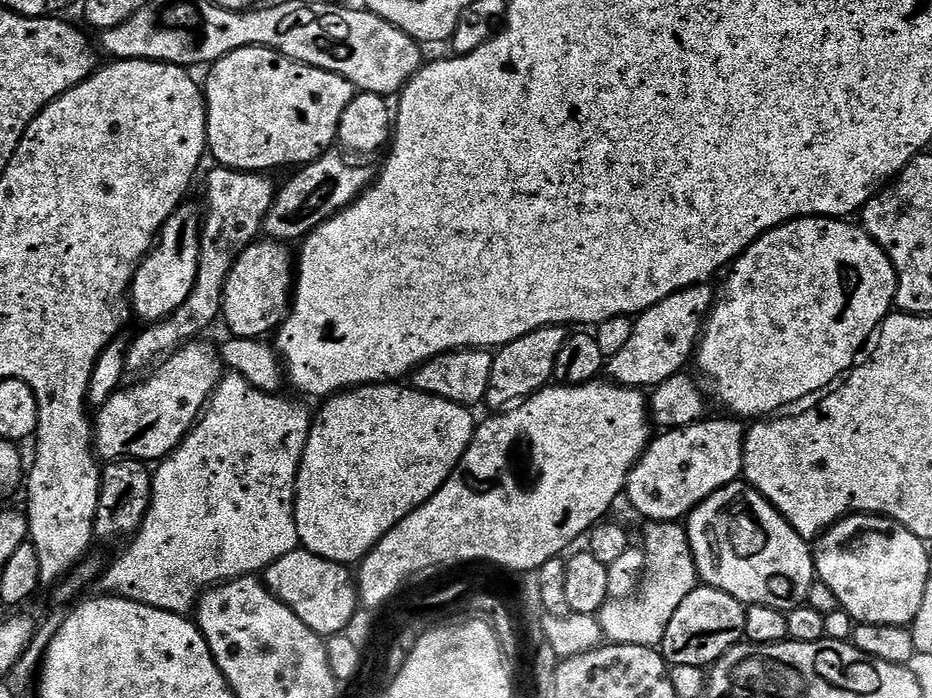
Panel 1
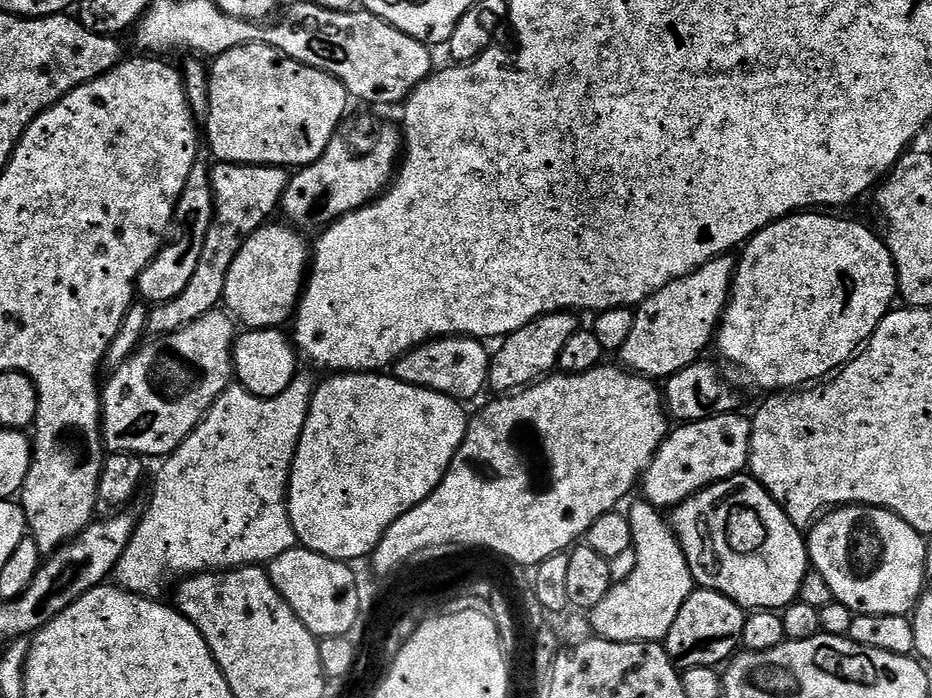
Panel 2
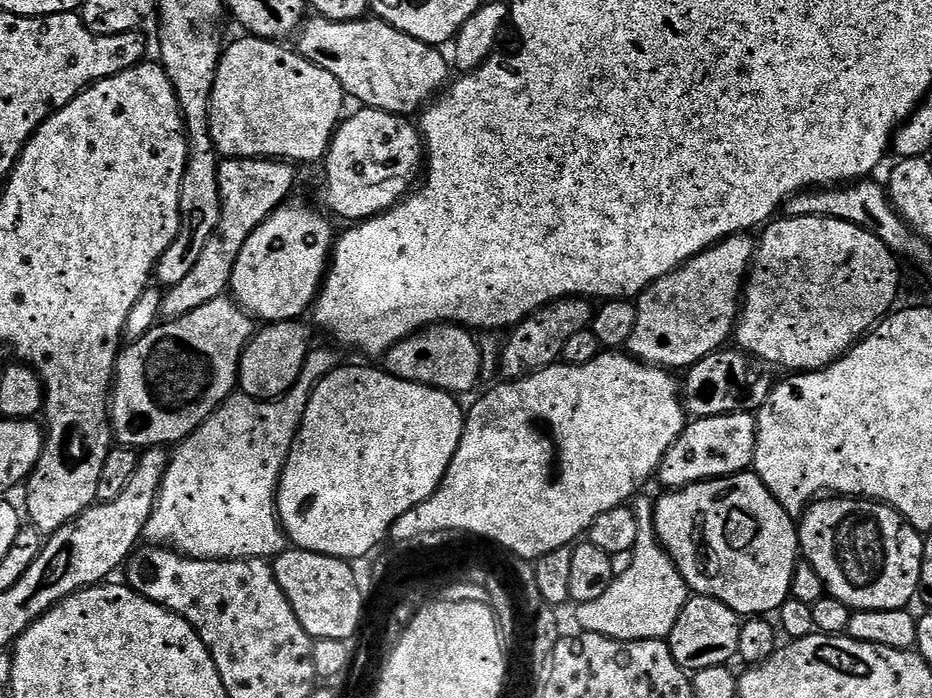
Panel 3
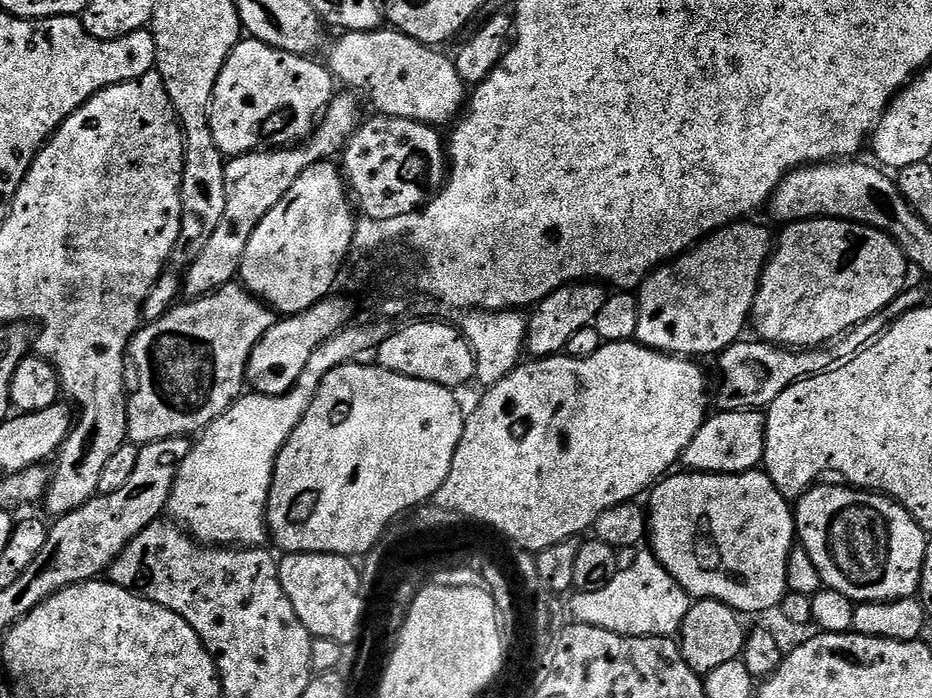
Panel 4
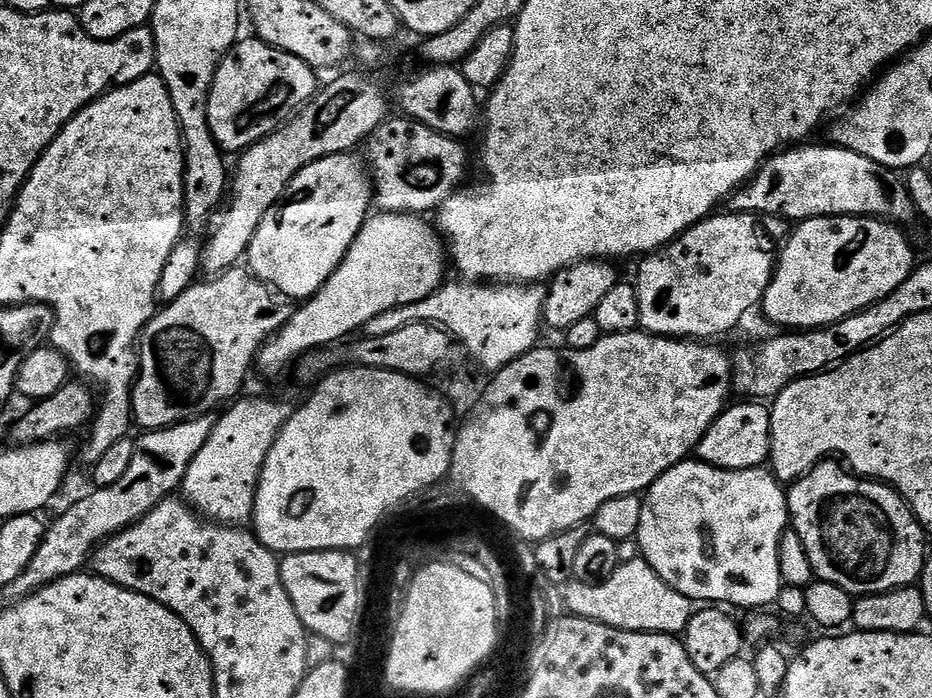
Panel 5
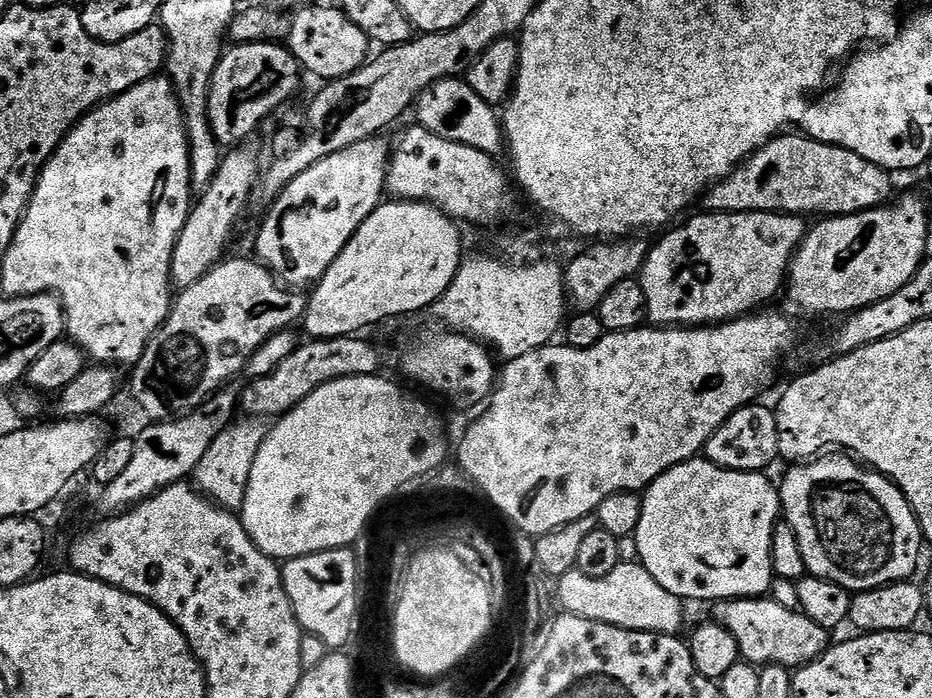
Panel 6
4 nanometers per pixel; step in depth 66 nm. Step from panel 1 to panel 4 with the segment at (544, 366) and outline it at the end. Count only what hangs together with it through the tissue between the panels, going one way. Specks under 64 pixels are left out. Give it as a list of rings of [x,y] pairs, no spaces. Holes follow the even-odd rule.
[[[599,282],[567,284],[551,292],[531,309],[527,317],[528,333],[524,339],[527,355],[532,358],[561,355],[567,349],[570,338],[578,334],[578,330],[586,330],[595,325],[609,295],[609,289]]]

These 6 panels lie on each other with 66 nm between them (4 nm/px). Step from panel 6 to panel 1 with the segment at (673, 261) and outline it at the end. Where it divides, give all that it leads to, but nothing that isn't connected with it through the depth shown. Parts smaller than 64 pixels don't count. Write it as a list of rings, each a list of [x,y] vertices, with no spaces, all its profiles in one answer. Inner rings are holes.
[[[705,282],[693,288],[683,288],[670,298],[662,298],[650,310],[641,312],[634,320],[634,334],[626,341],[626,346],[618,354],[607,357],[606,376],[611,383],[621,384],[623,388],[651,390],[666,378],[681,375],[684,363],[693,359],[704,330],[705,317],[712,311],[714,303],[713,285]]]

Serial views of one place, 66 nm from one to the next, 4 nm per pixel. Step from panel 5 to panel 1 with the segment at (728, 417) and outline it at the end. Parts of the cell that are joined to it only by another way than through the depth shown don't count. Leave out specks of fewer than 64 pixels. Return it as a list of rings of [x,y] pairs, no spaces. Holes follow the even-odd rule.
[[[705,418],[699,420],[696,424],[691,424],[685,428],[674,428],[665,431],[663,434],[657,435],[655,439],[648,445],[648,449],[640,456],[639,462],[632,468],[632,473],[628,475],[628,487],[626,489],[626,500],[628,496],[628,504],[640,516],[645,516],[645,521],[651,522],[654,520],[675,520],[683,521],[692,511],[695,510],[706,498],[710,498],[710,494],[714,494],[718,490],[722,490],[728,484],[735,484],[741,479],[744,471],[744,434],[746,431],[745,425],[736,418],[724,418],[728,420],[712,420],[713,418]]]

